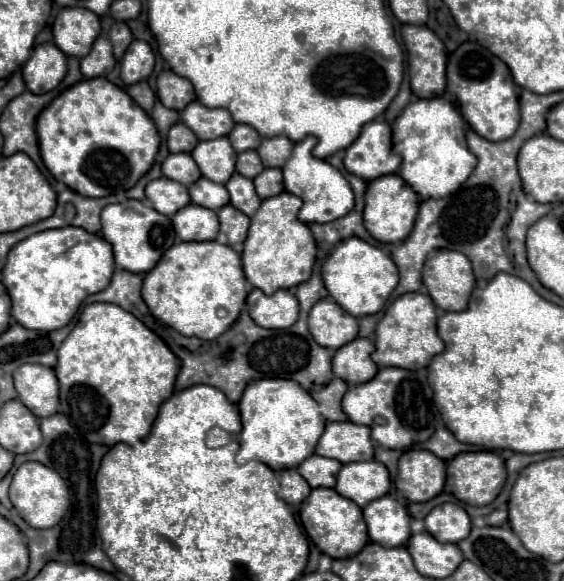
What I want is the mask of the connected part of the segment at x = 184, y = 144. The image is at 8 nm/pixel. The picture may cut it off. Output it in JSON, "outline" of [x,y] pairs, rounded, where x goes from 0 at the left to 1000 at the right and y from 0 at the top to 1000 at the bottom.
{"outline":[[[312,212],[298,229],[298,256],[301,256],[301,263],[319,263],[319,260],[337,263],[348,253],[348,246],[351,246],[348,232],[326,212]]]}

